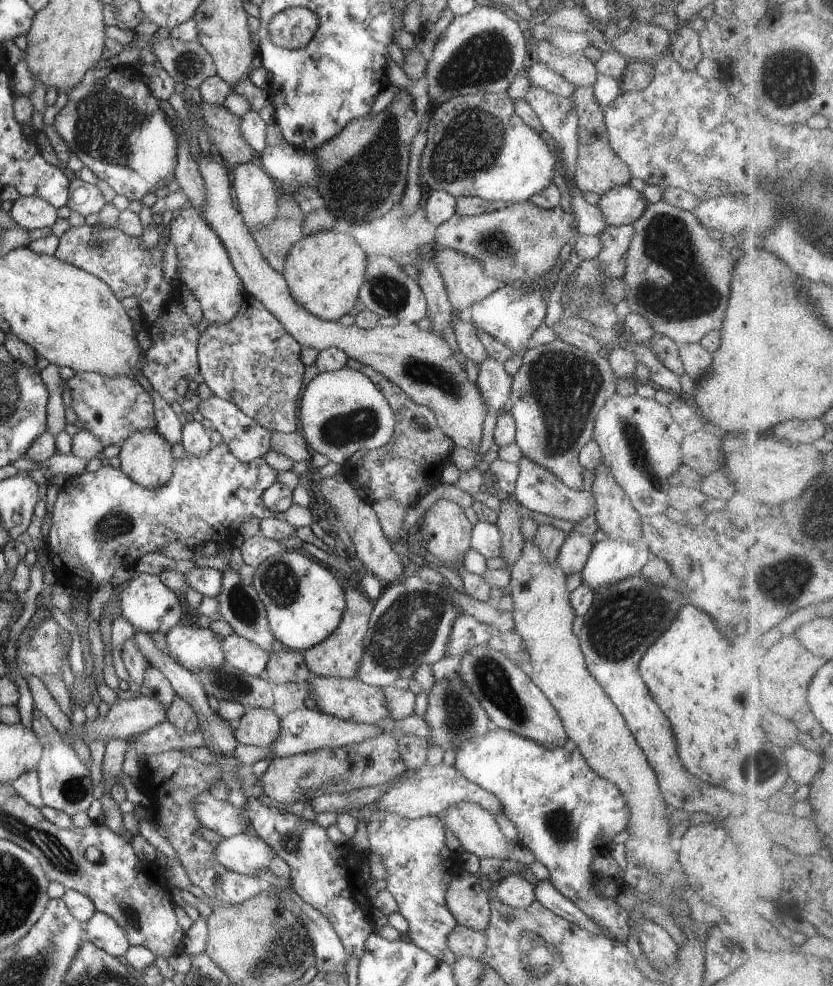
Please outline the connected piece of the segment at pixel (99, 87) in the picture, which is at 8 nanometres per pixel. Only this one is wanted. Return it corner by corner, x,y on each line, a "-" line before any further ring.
138,66
88,70
83,80
70,90
68,103
54,118
53,126
68,144
71,154
75,154
99,180
106,181
116,195
122,195
128,201
141,201
144,194
156,193
158,188
175,179
178,134
174,130
174,122
166,116

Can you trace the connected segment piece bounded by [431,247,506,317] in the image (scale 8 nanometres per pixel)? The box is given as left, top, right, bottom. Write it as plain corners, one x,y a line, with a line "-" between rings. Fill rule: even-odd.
435,247
431,254
442,274
451,308
458,317
467,316
467,309
472,304
484,300
506,284
500,278
488,276
478,260
462,252

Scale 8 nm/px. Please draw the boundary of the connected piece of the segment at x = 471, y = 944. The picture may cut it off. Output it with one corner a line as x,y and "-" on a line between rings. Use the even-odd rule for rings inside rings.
457,925
448,936
448,948
457,958
470,956
483,959
483,954
486,952
486,934

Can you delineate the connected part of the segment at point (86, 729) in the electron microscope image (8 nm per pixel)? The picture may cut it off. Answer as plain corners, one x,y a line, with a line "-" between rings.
138,693
132,700
119,700
108,710
106,716
98,714
94,720
88,718
82,728
74,728
74,726
72,726
72,728
68,730
70,736
61,733
60,736
62,736
62,740
64,740
66,744
70,745
73,745
74,742
78,742
78,740
89,745
90,742
94,742
94,740
103,740
104,743
106,743
106,740
110,740
110,738
126,739
128,736
142,734
142,732
146,732
146,730
150,730
150,728
164,723
167,721
167,714
167,709
162,706
162,702
158,702
158,700
150,698
150,696
141,696

